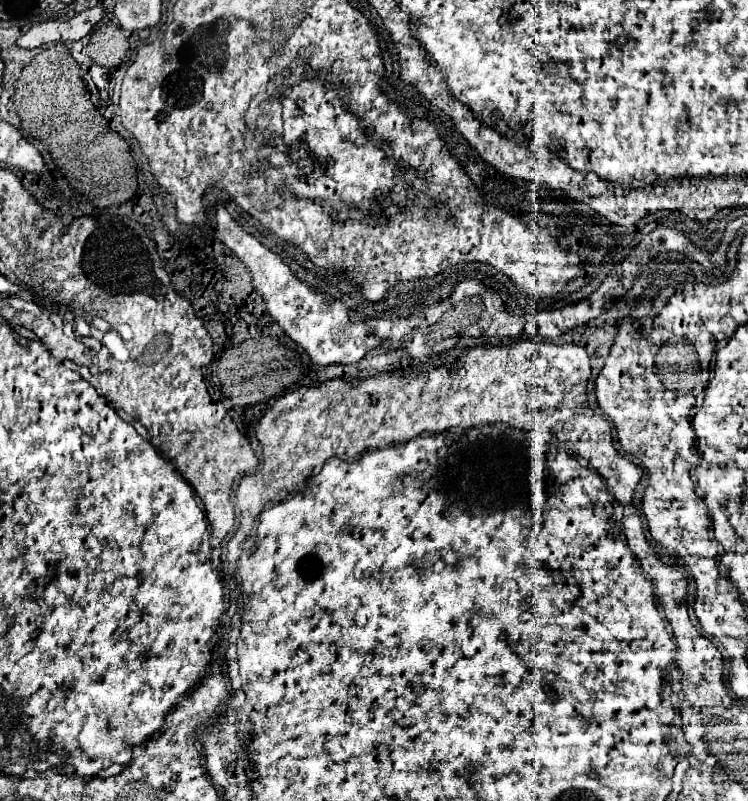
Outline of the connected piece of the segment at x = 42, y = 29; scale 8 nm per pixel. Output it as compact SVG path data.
M92 7L72 17L70 21L46 21L34 25L26 35L18 39L18 47L32 49L52 41L78 41L84 35L88 35L96 27L96 23L102 21L102 17L104 17L104 9Z

